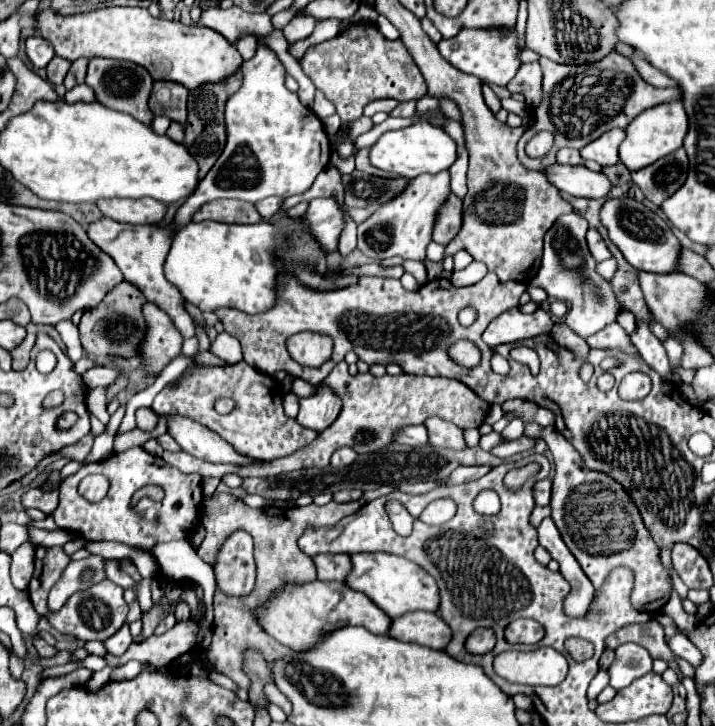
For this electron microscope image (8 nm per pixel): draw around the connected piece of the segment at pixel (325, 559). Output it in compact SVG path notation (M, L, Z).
M315 555L313 557L317 565L317 579L319 581L347 581L347 575L351 573L351 559L347 555Z

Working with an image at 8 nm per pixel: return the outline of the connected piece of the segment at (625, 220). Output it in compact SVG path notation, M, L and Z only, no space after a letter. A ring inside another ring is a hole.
M617 197L607 199L601 209L601 221L609 231L611 241L621 249L623 257L639 271L669 275L679 273L679 259L681 259L681 243L667 227L667 223L653 213L649 207L641 205L631 197Z

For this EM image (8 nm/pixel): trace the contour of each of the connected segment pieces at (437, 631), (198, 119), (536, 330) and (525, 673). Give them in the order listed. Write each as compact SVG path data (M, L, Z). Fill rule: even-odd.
M413 611L393 619L389 635L399 641L419 643L433 649L445 649L451 643L451 627L435 613Z
M235 73L235 77L227 79L227 83L207 83L207 87L199 87L199 91L189 93L189 119L185 125L185 145L199 163L201 179L207 175L207 171L215 165L215 161L223 153L227 141L225 103L241 87L241 81L243 81L241 73Z
M511 307L489 323L483 333L483 341L493 347L499 343L517 343L551 333L551 327L553 319L545 309L539 307L535 313L527 315L519 307Z
M553 647L503 651L495 657L493 669L499 677L513 683L555 686L567 675L567 659Z

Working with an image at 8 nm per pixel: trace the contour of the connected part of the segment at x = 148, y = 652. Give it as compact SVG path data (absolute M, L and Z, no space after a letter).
M191 617L189 621L179 621L173 629L165 631L163 635L151 635L147 639L143 639L141 643L133 643L125 655L115 657L115 655L107 655L107 663L109 667L119 667L123 663L127 663L129 659L137 659L137 661L149 661L153 667L161 669L167 667L167 663L187 651L191 651L197 645L197 631L199 631L199 621L195 617Z

